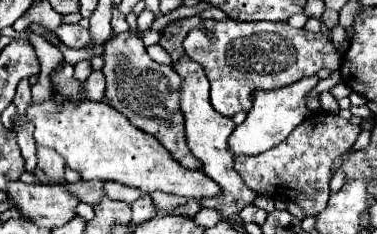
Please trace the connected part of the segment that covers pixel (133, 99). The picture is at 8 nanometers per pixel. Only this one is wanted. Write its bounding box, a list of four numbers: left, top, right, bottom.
[101,31,199,169]

